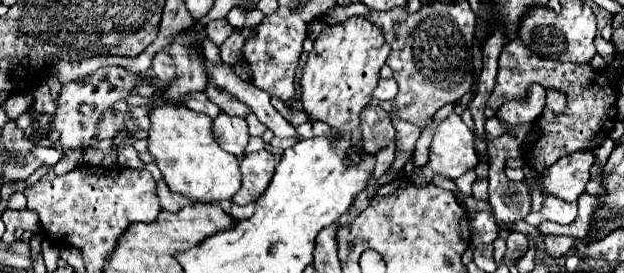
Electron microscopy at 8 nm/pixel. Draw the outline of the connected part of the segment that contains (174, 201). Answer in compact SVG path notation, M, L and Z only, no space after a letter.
M163 180L157 182L157 196L159 196L161 208L163 208L163 210L169 210L169 212L179 212L183 206L193 204L191 198L181 196L181 194L177 194L177 192L171 192Z

